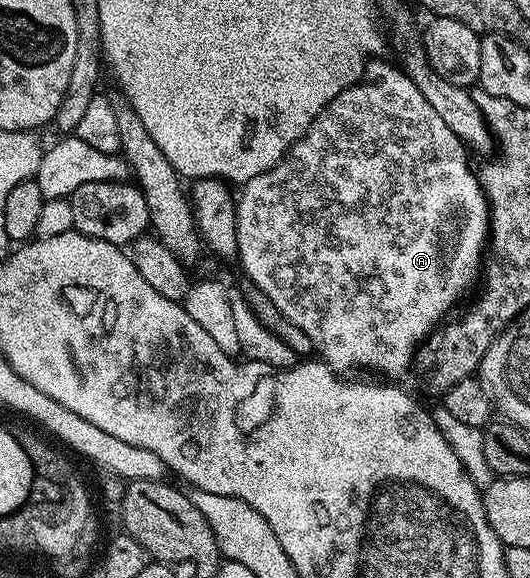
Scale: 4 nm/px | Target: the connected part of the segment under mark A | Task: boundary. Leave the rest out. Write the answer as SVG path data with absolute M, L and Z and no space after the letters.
M382 61L367 62L364 78L328 101L304 137L289 147L286 156L276 166L241 184L236 195L236 259L242 262L242 271L254 282L253 286L268 296L283 319L296 325L306 334L308 341L314 343L314 351L322 354L319 355L321 362L339 373L350 373L346 371L363 367L366 371L379 371L382 377L394 377L390 375L402 375L411 370L418 347L455 310L453 307L458 298L473 285L474 278L477 275L479 278L488 247L490 204L482 191L482 184L478 182L475 168L470 168L471 156L466 144L452 133L452 129L448 129L448 125L444 125L436 109L428 105L424 93L416 89L401 66L378 62Z

